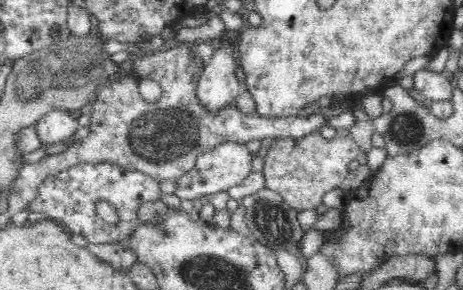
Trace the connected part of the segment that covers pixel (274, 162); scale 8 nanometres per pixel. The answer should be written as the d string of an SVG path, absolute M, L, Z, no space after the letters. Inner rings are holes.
M318 132L302 136L297 140L281 138L273 141L268 153L264 156L262 172L265 174L265 188L272 189L283 196L283 199L300 212L314 211L322 202L322 197L328 191L340 187L349 173L349 163L359 155L360 148L350 137L335 136L330 141L325 140Z

